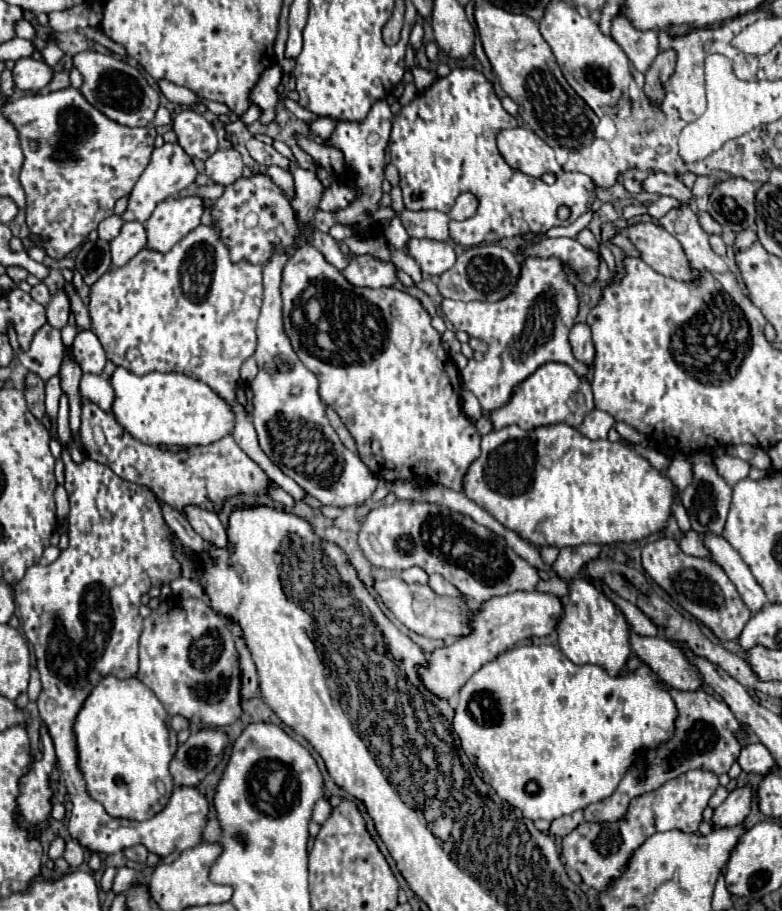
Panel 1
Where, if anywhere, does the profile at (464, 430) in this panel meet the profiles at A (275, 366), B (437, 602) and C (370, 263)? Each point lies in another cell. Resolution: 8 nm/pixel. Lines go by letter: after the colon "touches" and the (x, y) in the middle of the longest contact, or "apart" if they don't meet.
A: touches (289, 339)
B: apart
C: touches (362, 286)

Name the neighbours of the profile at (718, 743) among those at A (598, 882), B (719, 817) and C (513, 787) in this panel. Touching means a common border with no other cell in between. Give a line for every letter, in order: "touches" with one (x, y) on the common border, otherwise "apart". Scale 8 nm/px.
A: touches (651, 791)
B: apart
C: touches (640, 748)

